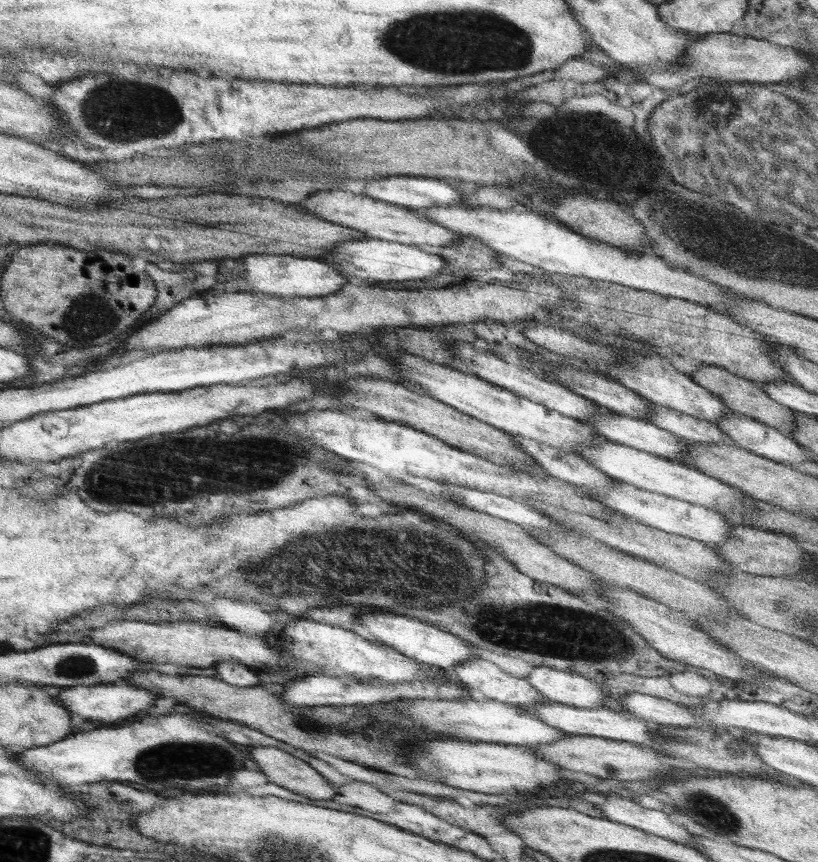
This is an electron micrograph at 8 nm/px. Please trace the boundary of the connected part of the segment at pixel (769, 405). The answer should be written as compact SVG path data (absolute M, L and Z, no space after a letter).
M704 365L702 368L691 372L690 376L699 386L711 390L715 396L718 396L727 407L731 408L732 413L758 420L785 435L792 433L797 428L793 408L775 402L758 382L738 376L716 365Z

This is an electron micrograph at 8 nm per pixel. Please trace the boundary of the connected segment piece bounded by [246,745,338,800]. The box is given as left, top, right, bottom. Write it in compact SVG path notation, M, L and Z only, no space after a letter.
M248 746L248 754L252 755L253 760L257 763L270 782L286 787L300 796L307 796L308 800L332 800L332 796L338 794L338 789L326 777L320 775L314 767L308 765L301 759L294 757L292 754L278 749L276 747Z

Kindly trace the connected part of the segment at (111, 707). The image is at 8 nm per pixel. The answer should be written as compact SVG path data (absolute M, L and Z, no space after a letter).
M126 682L99 684L94 686L64 687L58 699L62 701L70 712L86 718L86 720L102 720L102 722L116 722L122 716L132 717L132 714L146 710L158 700L157 693L150 689L138 687Z

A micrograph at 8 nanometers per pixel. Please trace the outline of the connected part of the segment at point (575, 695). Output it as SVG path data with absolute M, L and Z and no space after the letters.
M540 667L525 677L544 697L556 703L598 708L602 707L602 704L606 706L606 700L610 700L611 697L600 685L574 672Z

